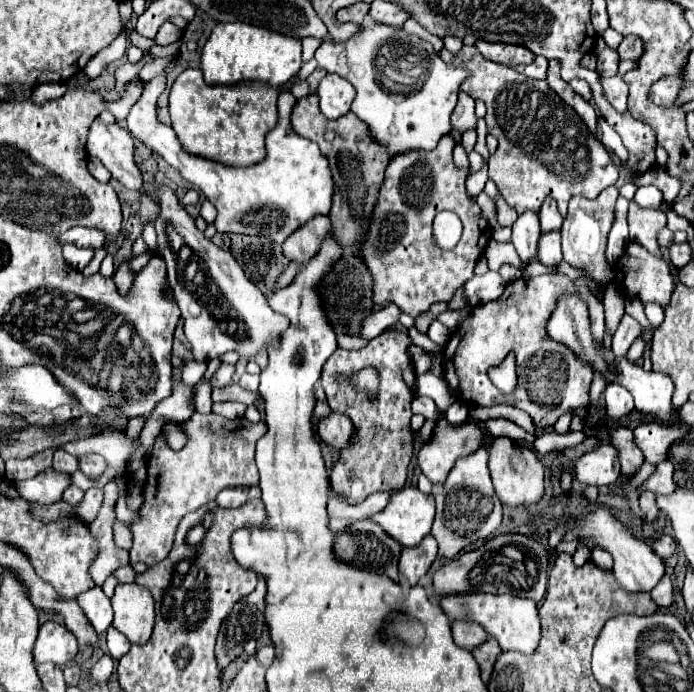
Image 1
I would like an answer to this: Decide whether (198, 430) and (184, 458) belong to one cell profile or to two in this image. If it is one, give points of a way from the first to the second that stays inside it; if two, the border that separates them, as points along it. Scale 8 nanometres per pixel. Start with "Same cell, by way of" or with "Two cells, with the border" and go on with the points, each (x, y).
Same cell, by way of (199, 446)

